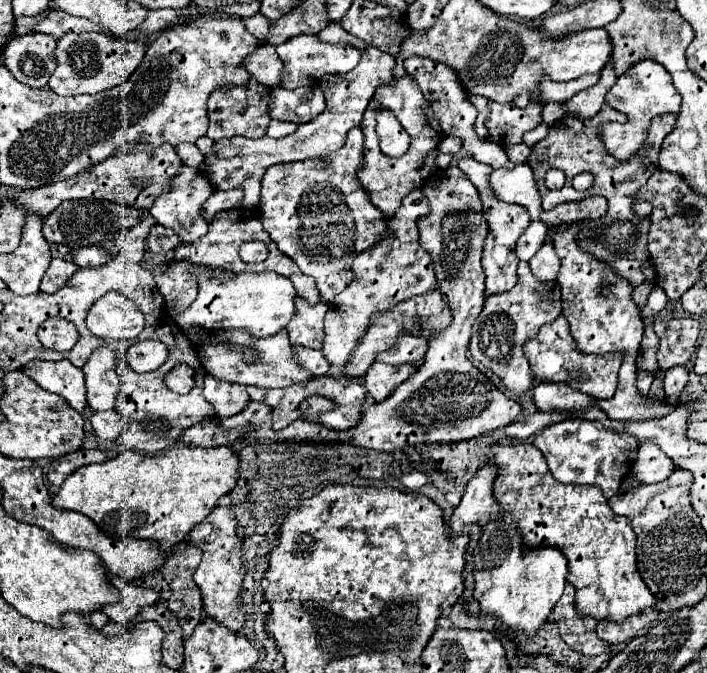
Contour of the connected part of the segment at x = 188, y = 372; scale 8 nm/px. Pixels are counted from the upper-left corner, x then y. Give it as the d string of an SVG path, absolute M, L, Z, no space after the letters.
M176 364L164 378L164 382L168 384L170 390L178 392L178 394L188 394L190 388L194 388L194 376L196 370L192 370L188 364Z

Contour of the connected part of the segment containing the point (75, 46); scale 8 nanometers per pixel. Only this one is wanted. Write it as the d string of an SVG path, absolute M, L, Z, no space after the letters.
M68 32L58 40L56 46L56 70L50 76L48 86L62 96L72 94L96 94L108 88L114 88L122 84L142 62L142 56L146 54L146 44L140 42L126 42L120 38L106 36L102 32L84 32L74 34Z

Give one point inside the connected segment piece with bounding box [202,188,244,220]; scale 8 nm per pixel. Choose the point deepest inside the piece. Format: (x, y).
(219, 201)

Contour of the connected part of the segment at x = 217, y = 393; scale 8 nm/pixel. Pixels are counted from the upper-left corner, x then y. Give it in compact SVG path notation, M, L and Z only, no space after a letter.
M204 372L204 396L214 406L218 418L228 418L244 410L250 402L244 384L230 384Z

